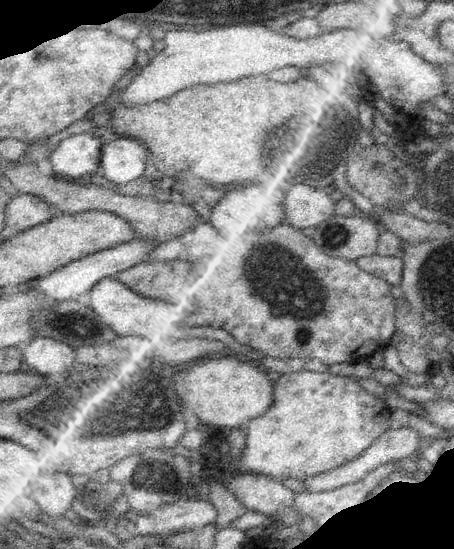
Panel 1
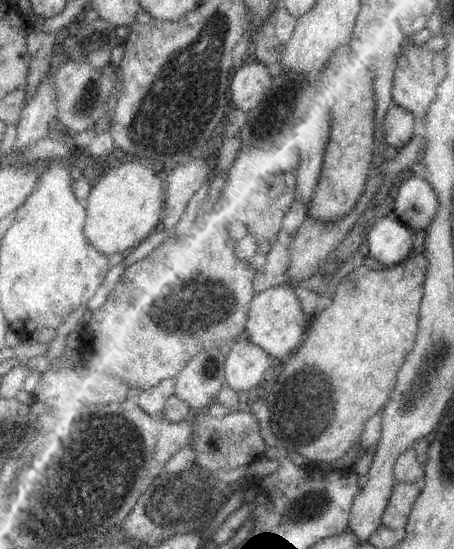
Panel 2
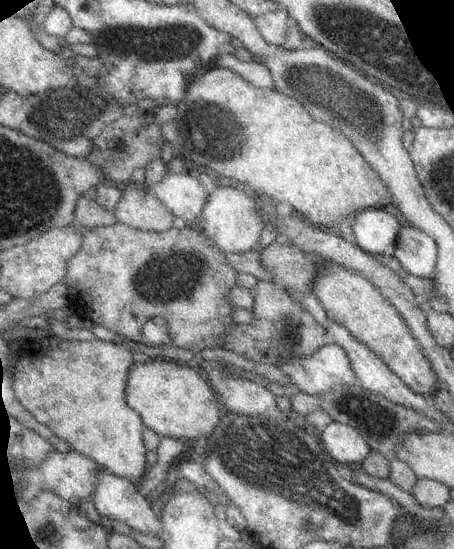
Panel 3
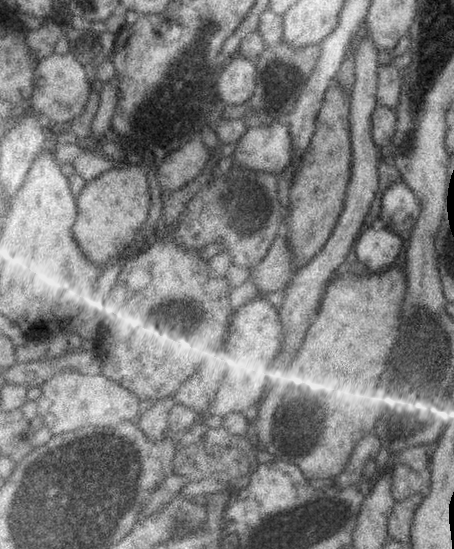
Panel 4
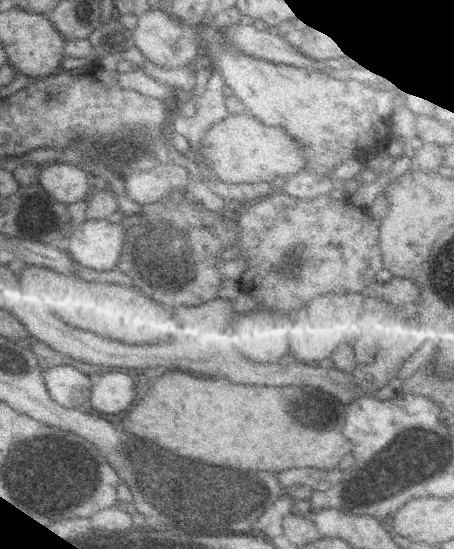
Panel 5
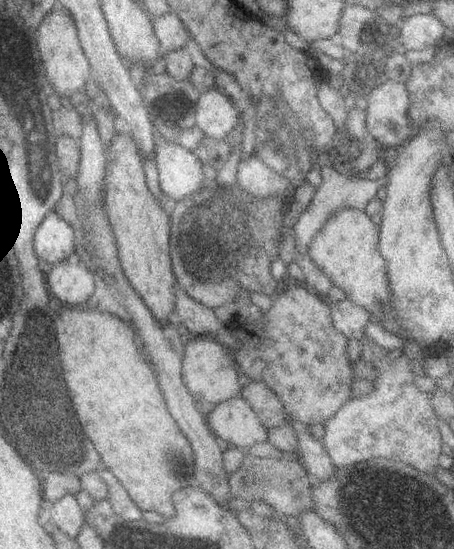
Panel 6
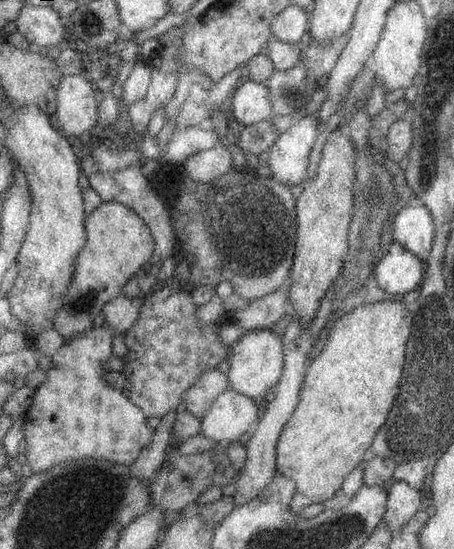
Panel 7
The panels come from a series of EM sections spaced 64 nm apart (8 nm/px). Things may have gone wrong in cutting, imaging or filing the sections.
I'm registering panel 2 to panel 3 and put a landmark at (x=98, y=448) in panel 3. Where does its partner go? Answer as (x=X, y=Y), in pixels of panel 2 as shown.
(x=34, y=205)

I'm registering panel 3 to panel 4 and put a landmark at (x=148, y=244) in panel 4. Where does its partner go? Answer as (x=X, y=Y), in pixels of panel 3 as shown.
(x=182, y=352)

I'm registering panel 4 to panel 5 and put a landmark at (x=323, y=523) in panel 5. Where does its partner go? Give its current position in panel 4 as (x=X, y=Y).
(x=384, y=501)

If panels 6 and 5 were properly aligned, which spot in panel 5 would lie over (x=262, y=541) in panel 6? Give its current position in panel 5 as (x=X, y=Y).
(x=432, y=384)

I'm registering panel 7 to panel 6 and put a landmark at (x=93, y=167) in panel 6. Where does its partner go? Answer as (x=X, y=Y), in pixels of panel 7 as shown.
(x=371, y=156)

